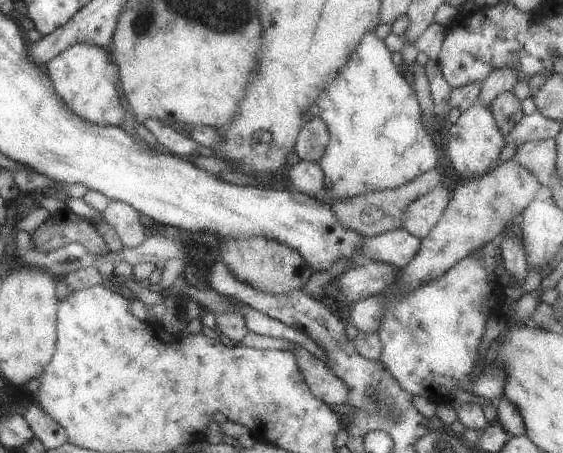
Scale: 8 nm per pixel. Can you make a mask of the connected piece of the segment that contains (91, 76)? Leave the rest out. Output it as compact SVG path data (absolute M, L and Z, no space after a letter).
M75 43L64 48L46 62L46 77L56 97L84 121L102 127L121 126L125 110L119 102L117 84L111 84L104 76L105 66L110 62L107 48Z

